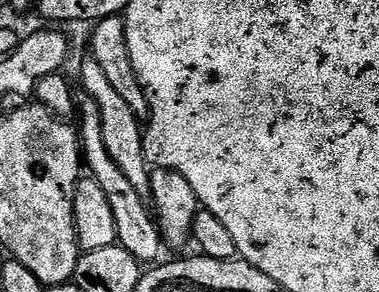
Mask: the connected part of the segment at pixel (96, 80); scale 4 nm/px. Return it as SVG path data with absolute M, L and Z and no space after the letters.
M85 59L81 65L81 85L85 88L84 92L93 97L99 107L99 119L103 119L103 143L107 143L107 155L115 159L115 167L119 167L119 171L127 175L127 183L135 187L139 196L151 198L151 165L145 159L142 122L131 111L131 107L127 107L127 102L120 97L119 91L111 87L107 75L103 75L103 67L99 67L99 63L95 63L92 59Z

